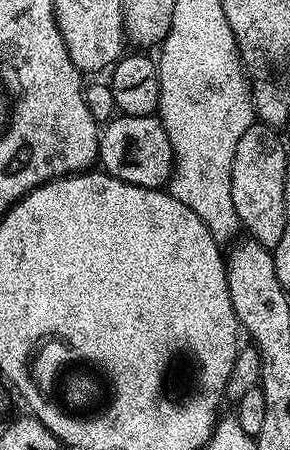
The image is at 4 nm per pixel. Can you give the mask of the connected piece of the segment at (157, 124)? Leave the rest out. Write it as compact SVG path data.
M113 116L100 131L100 155L98 165L103 172L134 183L138 187L159 189L167 186L172 176L172 144L162 127L159 116Z

